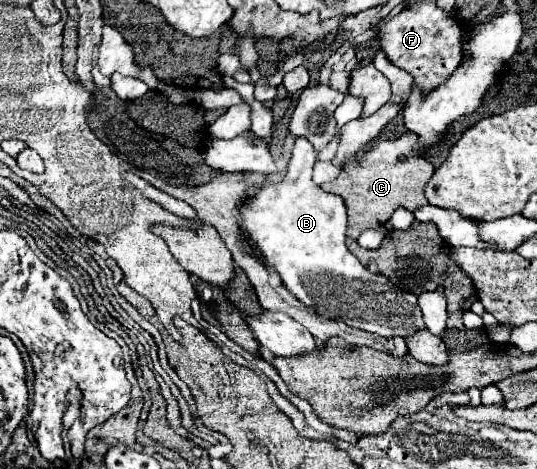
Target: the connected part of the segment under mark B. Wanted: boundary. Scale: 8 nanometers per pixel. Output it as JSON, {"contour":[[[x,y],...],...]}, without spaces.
{"contour":[[[297,137],[289,173],[277,185],[255,189],[241,205],[245,253],[257,251],[283,279],[285,287],[319,315],[381,337],[409,337],[425,329],[417,297],[399,291],[383,275],[365,269],[345,247],[347,213],[343,199],[313,183],[317,151],[305,137]]]}

